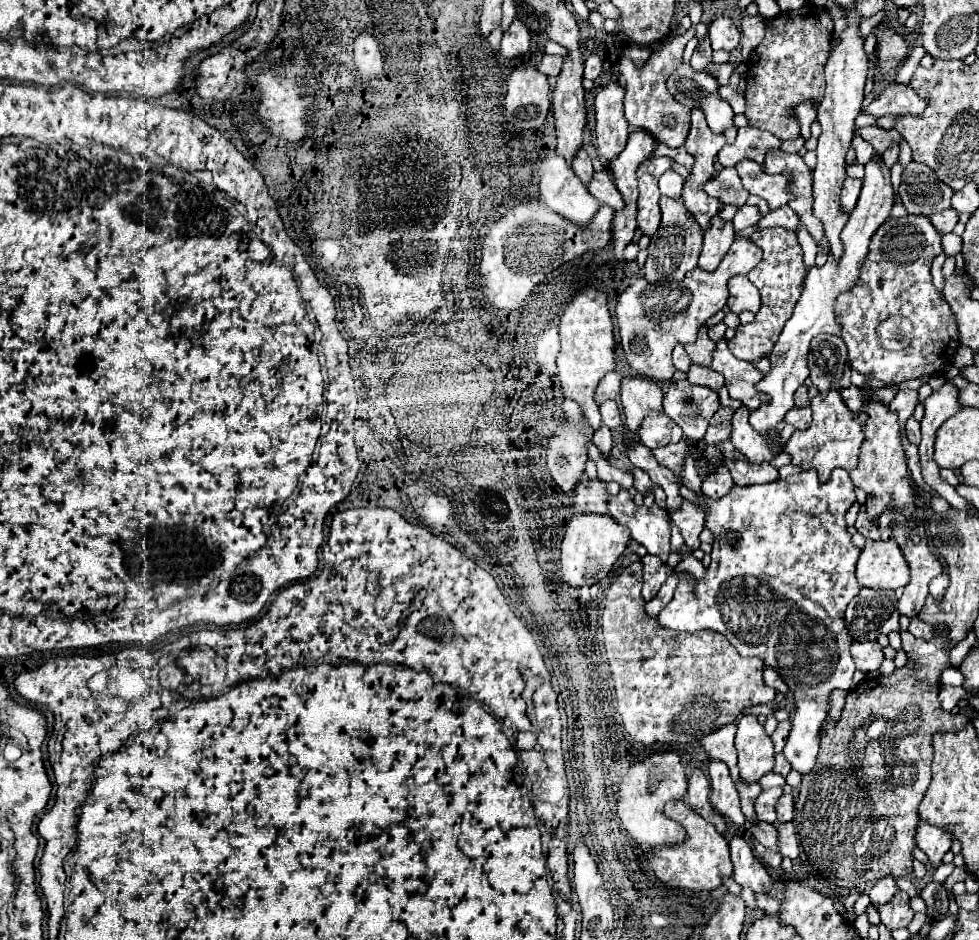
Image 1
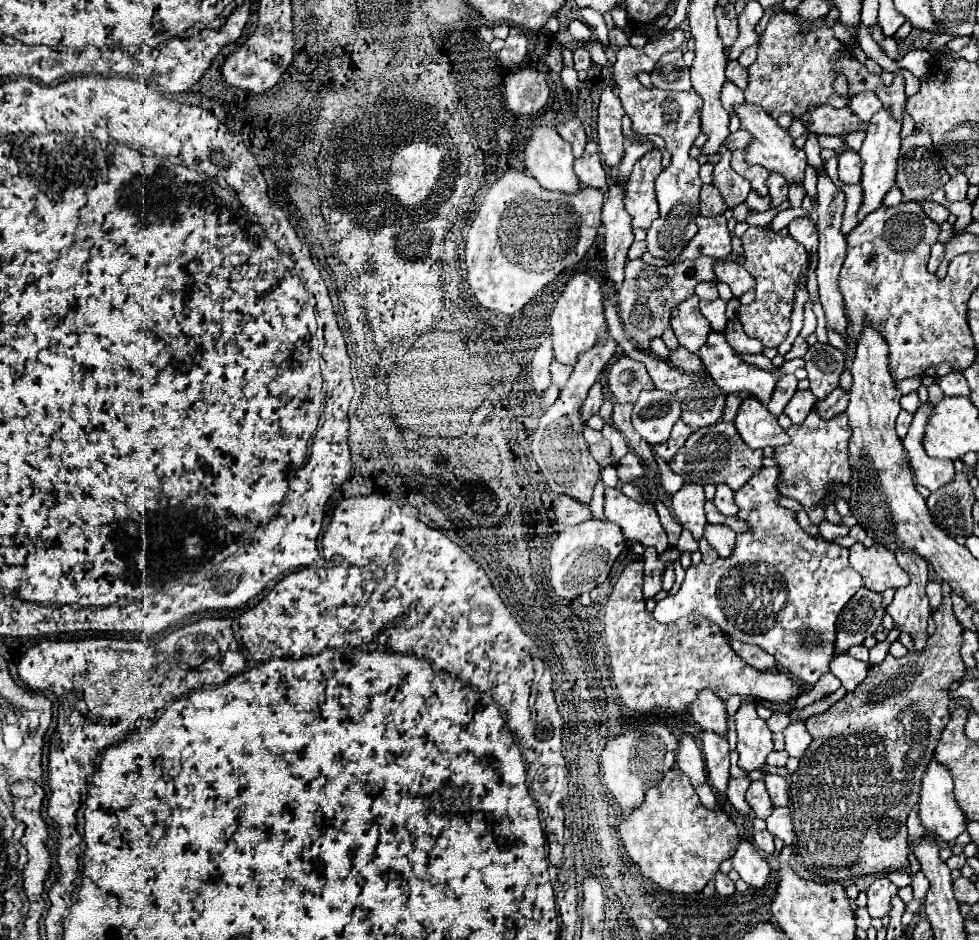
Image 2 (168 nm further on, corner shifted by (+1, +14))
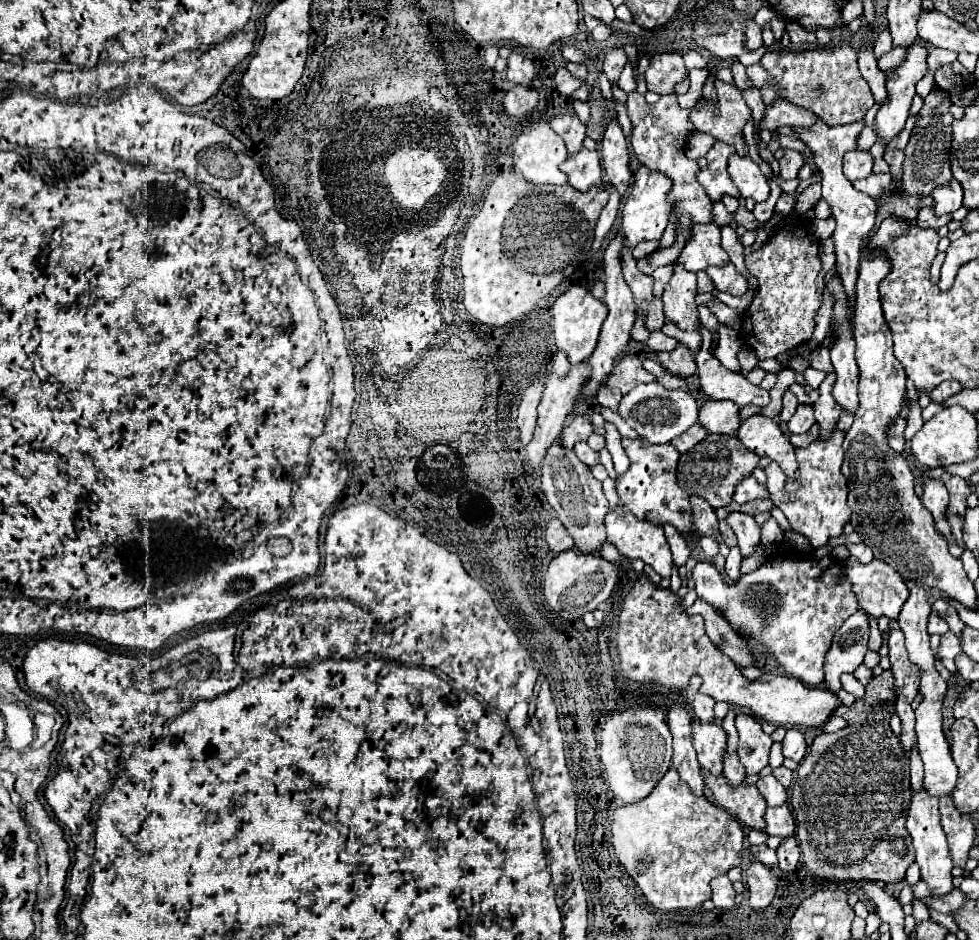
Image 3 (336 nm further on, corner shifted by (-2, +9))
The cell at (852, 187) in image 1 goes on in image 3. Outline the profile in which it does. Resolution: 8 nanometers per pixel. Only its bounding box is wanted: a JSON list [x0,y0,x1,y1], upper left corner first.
[843,151,873,181]

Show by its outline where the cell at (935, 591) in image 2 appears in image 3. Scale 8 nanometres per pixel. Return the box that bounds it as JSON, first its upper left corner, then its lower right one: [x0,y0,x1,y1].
[927,613,949,635]

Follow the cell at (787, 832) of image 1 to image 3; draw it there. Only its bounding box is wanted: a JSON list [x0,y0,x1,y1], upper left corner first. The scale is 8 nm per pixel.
[765,805,795,839]

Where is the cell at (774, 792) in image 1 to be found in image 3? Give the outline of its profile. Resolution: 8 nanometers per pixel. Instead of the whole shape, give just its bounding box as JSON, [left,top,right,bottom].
[701,771,767,829]

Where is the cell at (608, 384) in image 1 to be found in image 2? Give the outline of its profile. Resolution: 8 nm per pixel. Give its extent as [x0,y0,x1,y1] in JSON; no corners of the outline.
[582,380,604,420]

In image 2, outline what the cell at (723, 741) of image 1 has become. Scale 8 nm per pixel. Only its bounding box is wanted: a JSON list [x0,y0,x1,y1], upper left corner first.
[690,690,728,736]

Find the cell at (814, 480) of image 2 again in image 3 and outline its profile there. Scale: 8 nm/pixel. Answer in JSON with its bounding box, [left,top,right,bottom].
[765,429,851,549]

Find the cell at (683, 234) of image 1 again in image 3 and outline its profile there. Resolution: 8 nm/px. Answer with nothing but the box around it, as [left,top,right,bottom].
[627,91,713,223]

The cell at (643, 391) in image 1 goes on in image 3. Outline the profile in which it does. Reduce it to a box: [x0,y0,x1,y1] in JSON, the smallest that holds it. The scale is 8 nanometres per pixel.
[607,355,655,393]

